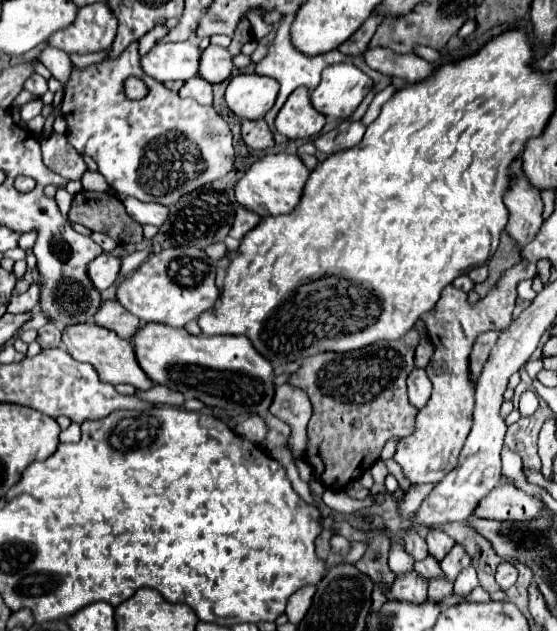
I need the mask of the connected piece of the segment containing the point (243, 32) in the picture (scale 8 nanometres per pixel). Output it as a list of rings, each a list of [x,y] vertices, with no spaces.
[[[240,20],[238,22],[238,26],[236,26],[236,32],[234,32],[234,36],[232,36],[232,44],[228,46],[228,50],[236,56],[238,52],[240,52],[240,46],[244,44],[244,42],[248,42],[252,38],[252,34],[250,34],[250,26],[248,26],[248,20]]]

